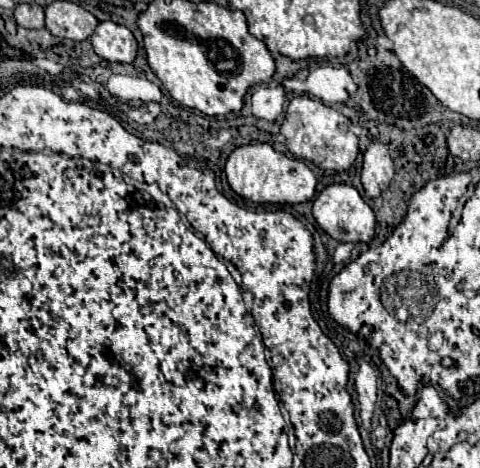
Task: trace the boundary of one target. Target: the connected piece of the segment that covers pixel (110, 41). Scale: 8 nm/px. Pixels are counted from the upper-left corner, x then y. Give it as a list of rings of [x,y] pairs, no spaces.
[[[103,21],[95,29],[91,43],[95,53],[111,63],[133,63],[137,57],[137,39],[131,35],[131,31],[123,25],[117,25],[113,21]]]

